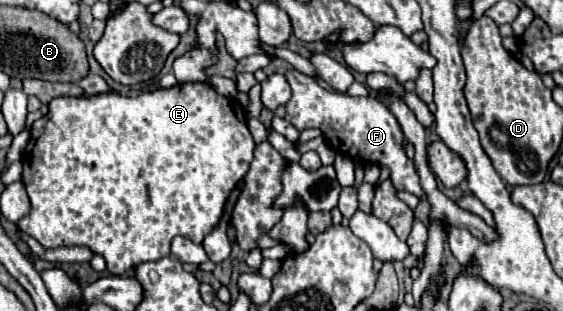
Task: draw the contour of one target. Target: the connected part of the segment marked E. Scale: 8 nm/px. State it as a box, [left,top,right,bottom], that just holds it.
[18,83,254,275]

